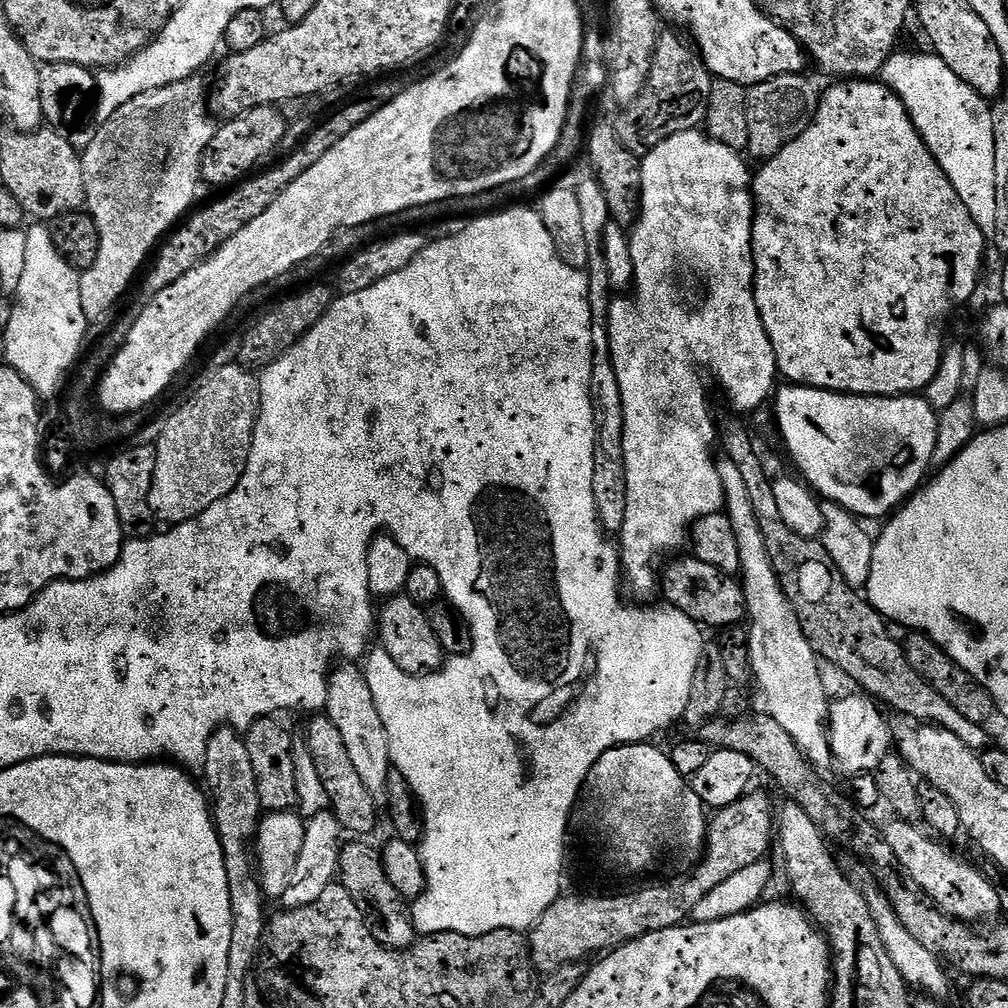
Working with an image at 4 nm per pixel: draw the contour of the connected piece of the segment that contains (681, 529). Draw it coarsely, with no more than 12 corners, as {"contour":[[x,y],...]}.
{"contour":[[648,149],[622,390],[627,587],[724,506],[709,372],[777,387],[749,161]]}

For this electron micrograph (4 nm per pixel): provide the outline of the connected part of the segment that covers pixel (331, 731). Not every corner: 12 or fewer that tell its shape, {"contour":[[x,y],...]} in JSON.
{"contour":[[327,714],[309,720],[330,810],[345,833],[367,837],[378,802],[366,790],[338,726]]}

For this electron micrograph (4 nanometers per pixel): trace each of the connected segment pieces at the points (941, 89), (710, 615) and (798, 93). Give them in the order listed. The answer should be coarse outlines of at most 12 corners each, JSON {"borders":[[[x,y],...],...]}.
{"borders":[[[931,51],[893,52],[903,102],[985,238],[998,218],[989,101]],[[695,555],[663,565],[665,601],[705,629],[746,616],[743,583]],[[799,72],[747,89],[746,152],[769,160],[812,124],[822,92]]]}

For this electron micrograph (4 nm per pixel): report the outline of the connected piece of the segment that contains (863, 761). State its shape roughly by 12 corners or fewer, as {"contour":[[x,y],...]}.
{"contour":[[867,694],[831,705],[837,765],[875,773],[893,751],[890,720]]}

